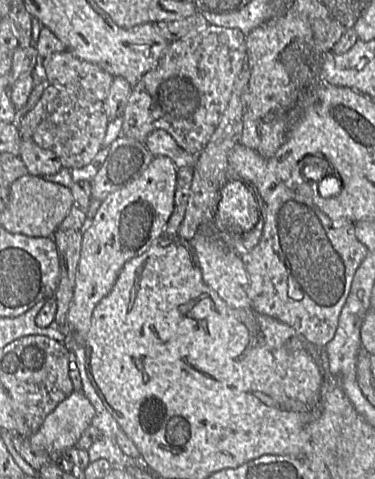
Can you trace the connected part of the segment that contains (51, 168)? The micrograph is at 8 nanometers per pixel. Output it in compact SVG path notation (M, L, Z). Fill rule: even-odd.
M21 139L19 157L29 175L44 177L56 174L62 167L58 157L29 139Z

